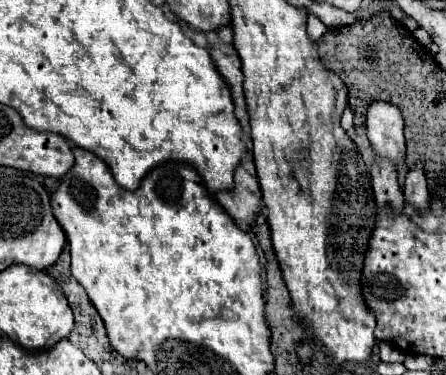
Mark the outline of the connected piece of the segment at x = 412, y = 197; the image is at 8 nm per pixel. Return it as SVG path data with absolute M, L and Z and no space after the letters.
M418 162L414 168L408 170L406 174L406 184L404 184L404 198L408 204L412 204L418 212L428 210L430 194L428 194L428 182L426 182L426 172L424 166Z

